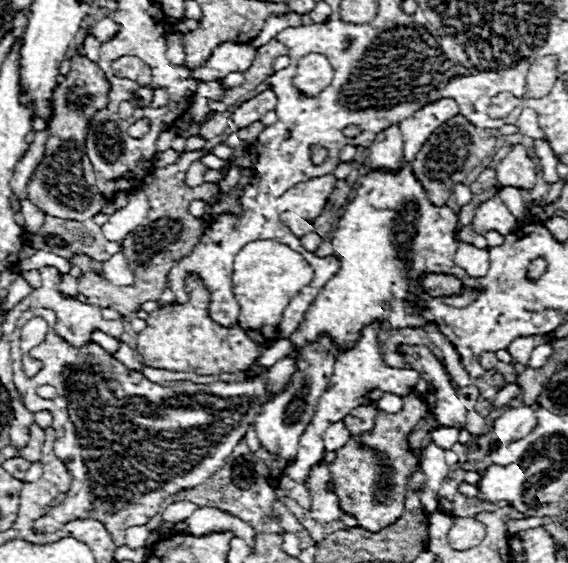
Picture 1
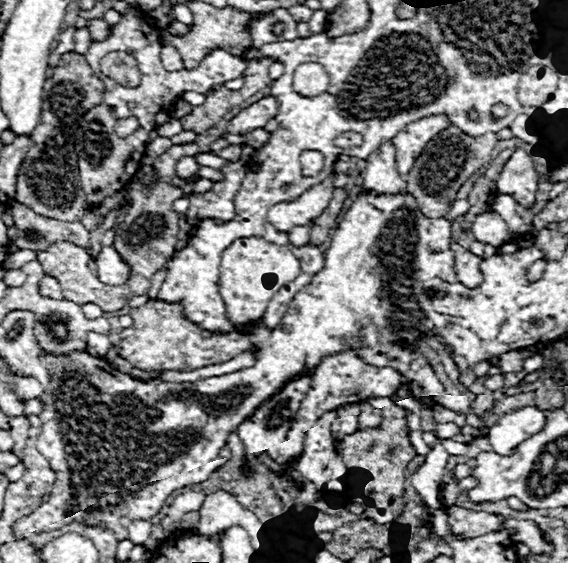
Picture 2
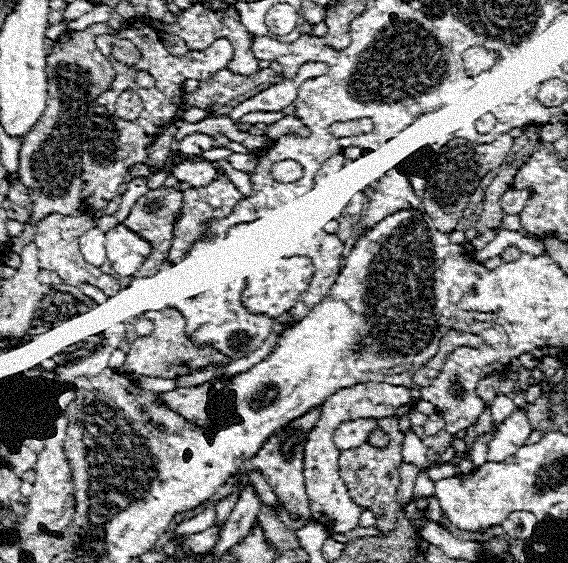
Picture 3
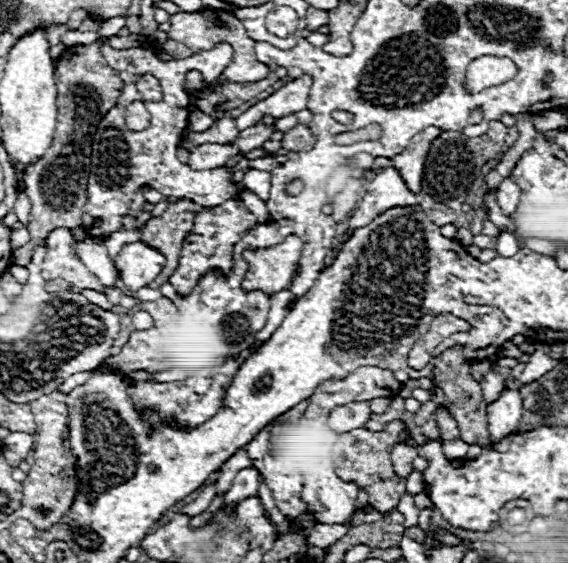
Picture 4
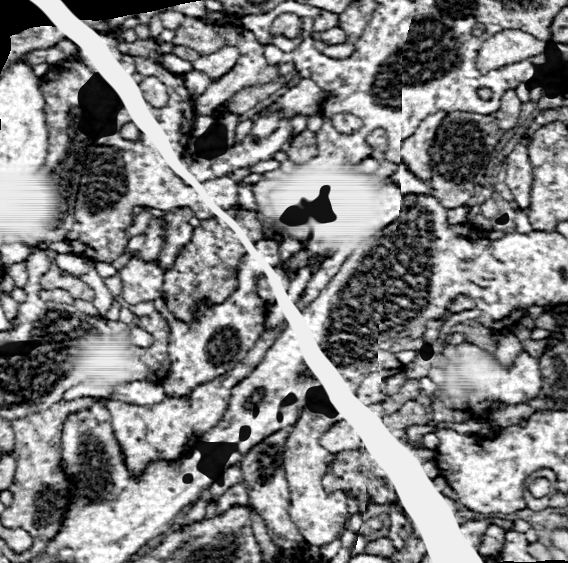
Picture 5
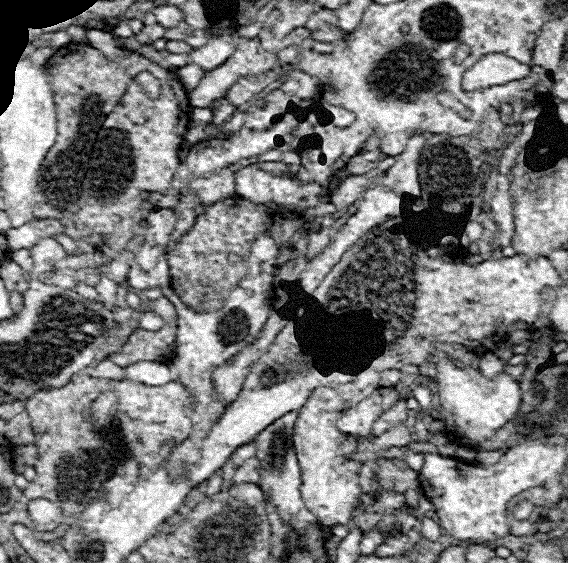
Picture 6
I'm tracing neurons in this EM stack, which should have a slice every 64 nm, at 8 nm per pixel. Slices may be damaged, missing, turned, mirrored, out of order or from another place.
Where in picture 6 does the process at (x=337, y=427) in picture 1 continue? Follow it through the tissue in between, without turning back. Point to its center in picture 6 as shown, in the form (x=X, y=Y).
(x=359, y=422)

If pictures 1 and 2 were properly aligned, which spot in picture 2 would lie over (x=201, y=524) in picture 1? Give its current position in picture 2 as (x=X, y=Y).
(x=206, y=515)

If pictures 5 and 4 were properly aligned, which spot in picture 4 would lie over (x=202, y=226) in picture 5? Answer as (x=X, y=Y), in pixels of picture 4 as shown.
(x=206, y=213)

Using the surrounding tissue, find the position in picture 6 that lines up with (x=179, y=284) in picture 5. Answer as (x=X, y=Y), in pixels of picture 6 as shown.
(x=185, y=269)

